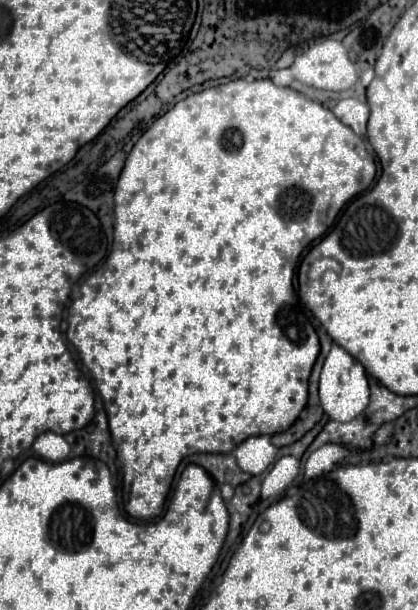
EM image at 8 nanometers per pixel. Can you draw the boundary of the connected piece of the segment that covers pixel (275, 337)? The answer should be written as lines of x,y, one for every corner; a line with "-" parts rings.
237,79
227,85
193,93
161,115
135,143
115,189
115,237
111,253
105,263
83,281
81,299
73,301
67,319
67,339
79,351
81,361
91,371
103,397
117,453
116,498
123,499
122,508
127,515
151,521
163,513
177,465
185,455
231,453
233,447
253,435
283,433
297,421
307,405
307,381
319,355
319,337
311,323
305,323
299,333
299,305
293,289
297,263
301,253
329,231
345,205
369,189
375,173
377,165
373,155
369,155
363,139
355,135
351,127
345,127
321,103
315,103
289,87
277,87
271,79

